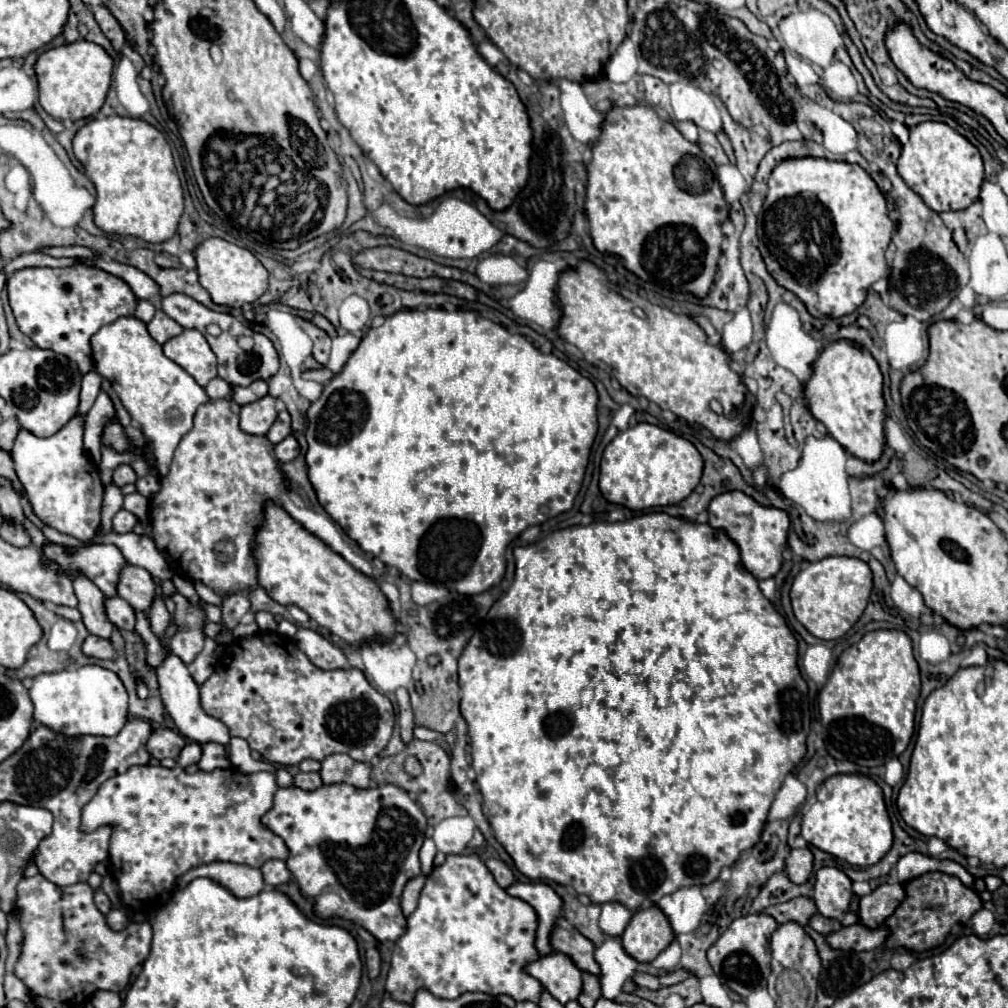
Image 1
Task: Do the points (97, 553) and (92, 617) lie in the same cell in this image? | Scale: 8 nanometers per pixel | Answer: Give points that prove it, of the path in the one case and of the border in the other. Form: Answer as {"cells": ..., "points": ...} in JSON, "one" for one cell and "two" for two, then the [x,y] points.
{"cells":"two","points":[[72,580],[83,574],[106,596]]}

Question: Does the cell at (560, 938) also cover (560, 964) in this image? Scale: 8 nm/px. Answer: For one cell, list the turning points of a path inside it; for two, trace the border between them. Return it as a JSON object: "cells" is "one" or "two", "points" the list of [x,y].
{"cells":"two","points":[[554,952],[563,953],[563,955],[567,955],[567,957],[570,957],[571,961],[582,972]]}

